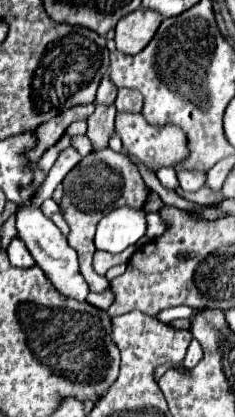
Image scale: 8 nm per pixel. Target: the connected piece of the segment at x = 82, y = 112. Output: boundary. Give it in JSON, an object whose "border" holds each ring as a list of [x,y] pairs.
{"border":[[[87,104],[87,106],[73,106],[65,112],[61,112],[59,116],[55,116],[53,120],[49,122],[43,122],[37,130],[35,130],[35,146],[31,150],[25,152],[27,160],[29,162],[37,162],[39,156],[51,148],[53,144],[57,144],[57,140],[65,134],[67,126],[75,120],[87,120],[89,114],[93,114],[93,104]]]}

